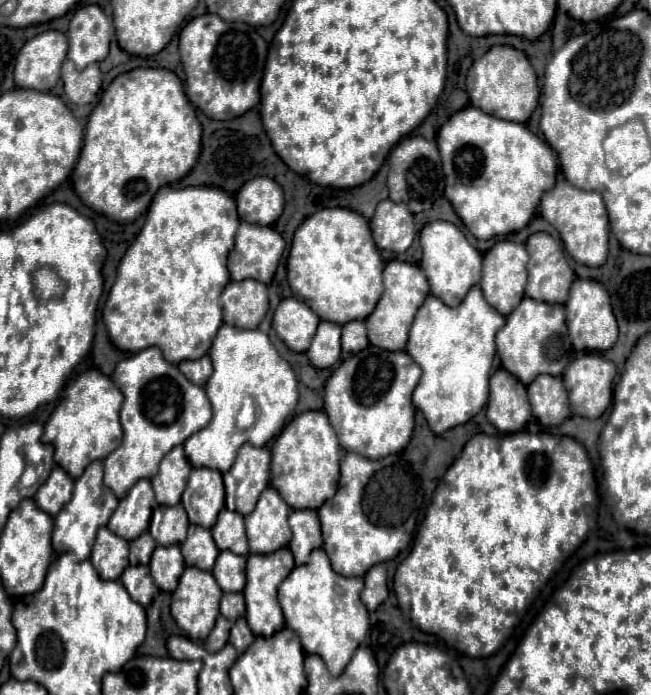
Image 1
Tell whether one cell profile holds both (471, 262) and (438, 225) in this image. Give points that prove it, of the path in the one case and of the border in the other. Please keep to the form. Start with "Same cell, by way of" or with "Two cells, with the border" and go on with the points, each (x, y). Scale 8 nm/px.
Same cell, by way of (455, 244)

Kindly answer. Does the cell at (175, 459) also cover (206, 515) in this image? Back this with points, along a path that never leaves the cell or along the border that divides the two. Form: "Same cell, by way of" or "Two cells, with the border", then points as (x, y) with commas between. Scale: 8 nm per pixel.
Two cells, with the border (180, 503), (192, 467)

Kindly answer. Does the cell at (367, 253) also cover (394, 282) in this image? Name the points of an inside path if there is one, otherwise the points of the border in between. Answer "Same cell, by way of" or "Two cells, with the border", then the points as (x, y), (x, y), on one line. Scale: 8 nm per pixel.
Two cells, with the border (364, 321), (373, 313), (377, 302), (379, 302), (383, 295), (382, 273), (386, 263)

